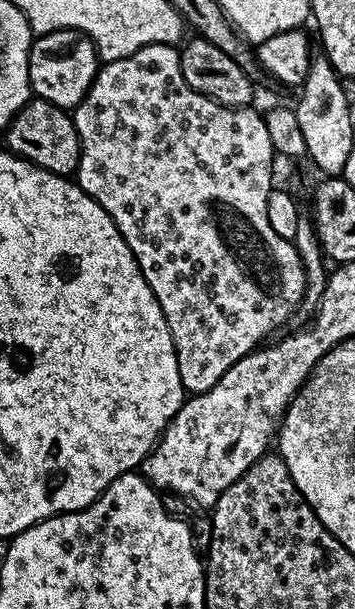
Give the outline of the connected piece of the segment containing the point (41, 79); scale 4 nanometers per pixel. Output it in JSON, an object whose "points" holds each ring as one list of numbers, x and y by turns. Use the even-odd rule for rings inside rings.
{"points":[[54,30,51,34,38,35,31,43,31,59,29,60,29,76,32,91,38,97,64,108,74,108,89,92,95,82,101,59,95,49,94,42,79,30]]}

